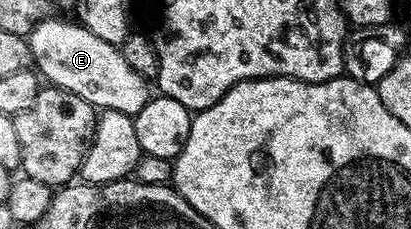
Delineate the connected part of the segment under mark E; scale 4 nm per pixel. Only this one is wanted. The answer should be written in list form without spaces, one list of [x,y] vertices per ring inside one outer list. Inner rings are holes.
[[[46,19],[28,36],[30,58],[37,74],[47,84],[84,97],[84,101],[96,109],[119,111],[131,117],[140,113],[152,98],[152,91],[146,88],[147,80],[128,65],[119,48],[108,45],[108,41],[100,41],[100,37],[81,22],[65,23],[63,19]]]

